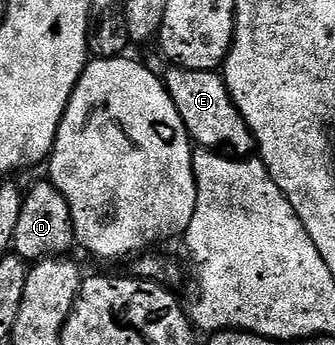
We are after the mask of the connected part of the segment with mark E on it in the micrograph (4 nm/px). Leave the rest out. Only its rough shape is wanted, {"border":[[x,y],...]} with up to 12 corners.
{"border":[[220,71],[163,79],[194,145],[233,158],[255,141]]}

